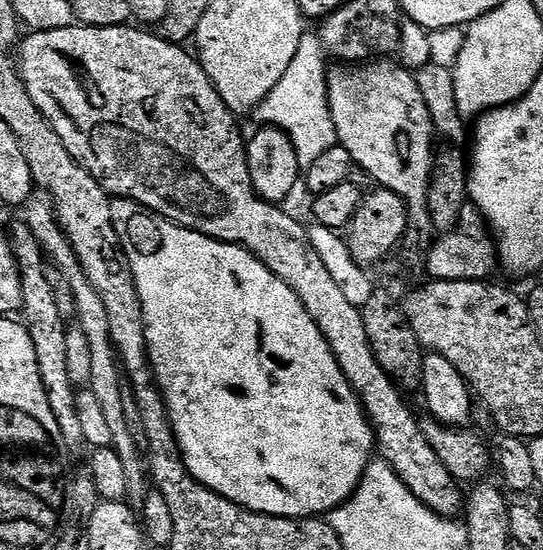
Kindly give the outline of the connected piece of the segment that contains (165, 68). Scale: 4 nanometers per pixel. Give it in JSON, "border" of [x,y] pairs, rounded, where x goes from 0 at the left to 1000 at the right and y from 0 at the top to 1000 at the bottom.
{"border":[[[140,45],[122,49],[120,53],[98,53],[96,56],[57,56],[52,62],[52,71],[48,65],[31,85],[31,135],[42,145],[42,153],[61,184],[61,191],[79,207],[87,225],[105,242],[105,249],[112,249],[120,271],[197,345],[199,356],[215,362],[241,362],[247,369],[256,369],[262,376],[273,376],[285,389],[309,398],[313,405],[328,405],[331,413],[344,413],[352,420],[381,427],[387,435],[400,436],[401,442],[438,442],[442,449],[468,460],[470,467],[481,473],[503,498],[517,504],[517,511],[525,511],[525,518],[532,518],[532,525],[540,525],[540,533],[547,533],[554,555],[562,555],[569,576],[584,591],[584,598],[591,598],[591,605],[599,613],[606,635],[613,635],[613,642],[621,649],[621,664],[628,664],[628,678],[635,678],[643,700],[652,707],[654,718],[669,736],[669,745],[676,749],[676,760],[683,765],[683,780],[691,787],[696,825],[726,853],[735,873],[790,927],[801,929],[818,940],[843,938],[843,929],[847,935],[856,922],[856,893],[851,893],[855,887],[843,871],[829,864],[827,853],[812,842],[812,833],[805,831],[805,824],[797,824],[797,816],[779,785],[777,767],[770,760],[764,764],[762,755],[750,742],[738,718],[742,715],[737,711],[727,691],[709,678],[709,671],[702,671],[702,664],[683,633],[680,605],[672,605],[672,584],[669,582],[667,564],[643,553],[641,544],[622,525],[619,513],[613,511],[610,500],[599,489],[599,482],[587,471],[578,453],[573,451],[571,438],[565,435],[565,413],[560,407],[551,407],[532,385],[519,384],[519,375],[492,367],[462,338],[462,316],[455,305],[451,253],[449,247],[440,247],[440,238],[433,233],[435,211],[418,196],[414,184],[407,184],[407,176],[394,155],[385,147],[365,105],[354,95],[350,100],[348,95],[337,93],[344,89],[339,89],[328,78],[313,78],[295,69],[289,60],[278,58],[276,64],[271,58],[276,55],[241,47],[249,45],[228,45],[225,49],[162,49],[158,45]]]}

